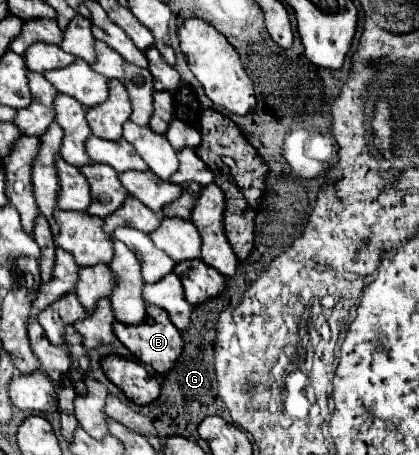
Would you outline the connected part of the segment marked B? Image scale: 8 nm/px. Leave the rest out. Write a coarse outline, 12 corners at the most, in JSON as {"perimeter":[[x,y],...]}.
{"perimeter":[[147,304],[141,324],[115,324],[115,336],[163,374],[183,348],[167,312]]}

